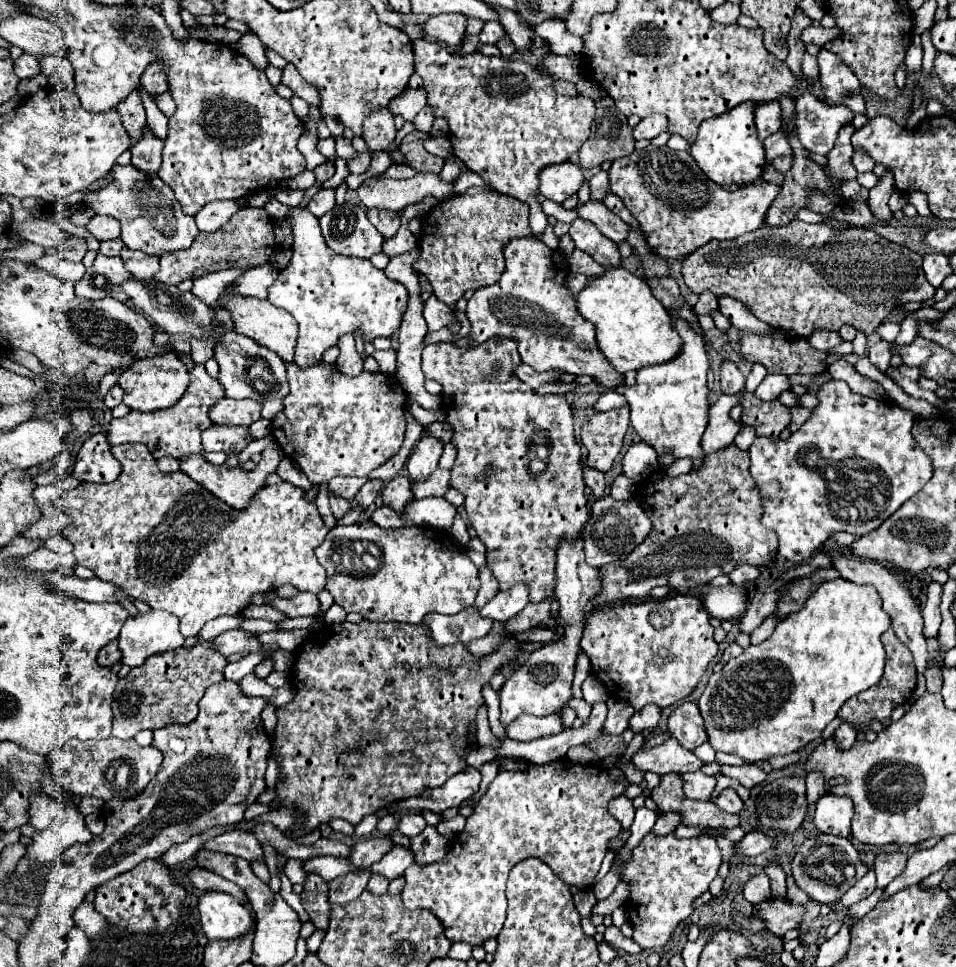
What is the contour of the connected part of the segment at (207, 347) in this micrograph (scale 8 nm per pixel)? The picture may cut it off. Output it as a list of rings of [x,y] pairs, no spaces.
[[[208,333],[208,337],[204,337],[204,341],[196,341],[192,339],[192,361],[194,363],[206,363],[212,357],[212,345],[216,343],[216,335],[212,337],[212,333]]]

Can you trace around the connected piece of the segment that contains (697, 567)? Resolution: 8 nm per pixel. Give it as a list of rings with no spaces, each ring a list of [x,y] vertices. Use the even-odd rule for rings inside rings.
[[[734,443],[706,455],[702,467],[686,475],[670,477],[662,471],[660,477],[656,477],[656,481],[650,479],[650,485],[646,491],[640,491],[636,495],[636,501],[650,517],[652,531],[624,561],[614,561],[600,567],[602,589],[590,599],[588,603],[590,609],[608,607],[618,601],[646,599],[650,591],[658,585],[668,585],[680,593],[690,591],[702,583],[712,581],[718,575],[728,575],[736,565],[748,563],[748,565],[762,567],[776,557],[776,545],[778,545],[776,533],[772,533],[770,529],[764,529],[758,521],[760,495],[756,493],[756,483],[748,473],[748,453],[736,447]]]

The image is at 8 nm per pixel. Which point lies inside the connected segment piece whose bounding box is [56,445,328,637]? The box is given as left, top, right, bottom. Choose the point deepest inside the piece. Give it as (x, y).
(163, 538)

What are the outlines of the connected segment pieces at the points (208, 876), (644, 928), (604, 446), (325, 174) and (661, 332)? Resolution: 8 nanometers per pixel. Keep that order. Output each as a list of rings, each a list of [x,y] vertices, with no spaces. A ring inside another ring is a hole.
[[[192,867],[188,871],[188,879],[190,883],[198,889],[198,891],[208,891],[208,889],[216,889],[216,891],[228,891],[232,893],[238,901],[246,901],[246,895],[244,895],[244,889],[240,889],[236,883],[232,881],[226,881],[224,877],[208,871],[208,869],[202,869],[202,867]]]
[[[648,833],[644,841],[632,851],[632,859],[626,865],[624,881],[630,881],[630,897],[624,903],[628,919],[634,927],[632,939],[642,947],[642,949],[660,949],[664,943],[672,937],[676,925],[684,919],[690,917],[692,913],[692,901],[702,895],[710,881],[716,877],[718,867],[722,865],[722,853],[720,847],[716,845],[714,837],[694,837],[694,839],[676,839],[674,833],[666,837],[656,837]]]
[[[614,409],[612,413],[598,413],[582,423],[582,443],[588,449],[588,465],[608,471],[622,449],[622,439],[628,429],[630,409]]]
[[[326,159],[322,165],[318,165],[316,169],[314,169],[314,173],[316,173],[316,179],[318,181],[326,181],[326,179],[330,179],[332,175],[334,175],[334,161],[332,159]]]
[[[610,267],[606,273],[592,277],[576,295],[576,305],[578,313],[596,325],[598,349],[618,373],[670,361],[680,351],[682,343],[672,329],[672,319],[666,307],[652,295],[642,277],[636,277],[622,267]]]

